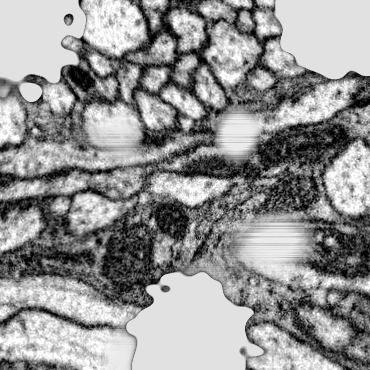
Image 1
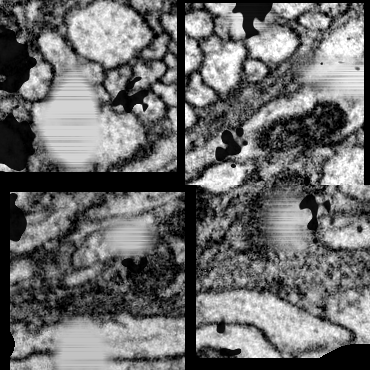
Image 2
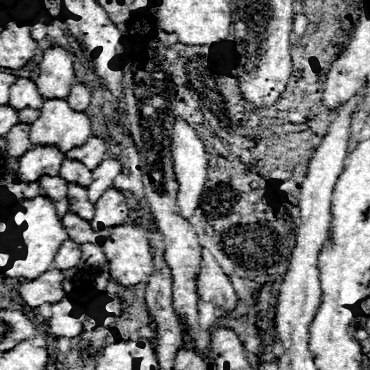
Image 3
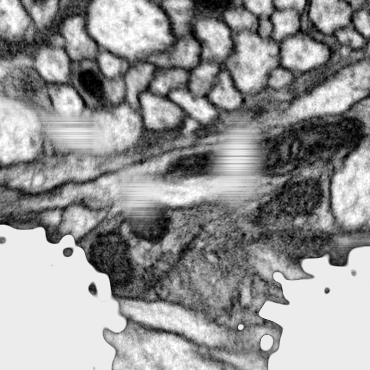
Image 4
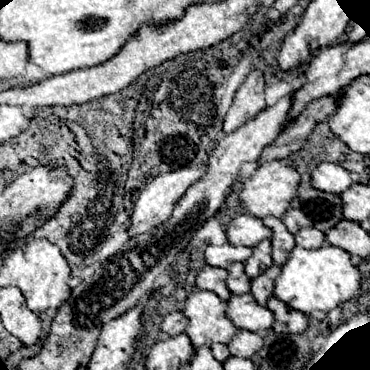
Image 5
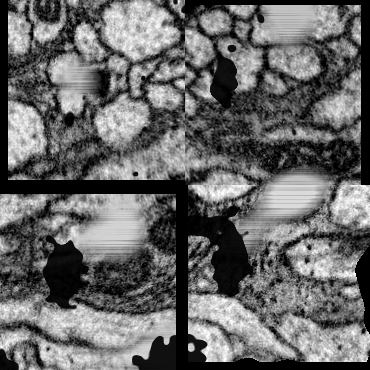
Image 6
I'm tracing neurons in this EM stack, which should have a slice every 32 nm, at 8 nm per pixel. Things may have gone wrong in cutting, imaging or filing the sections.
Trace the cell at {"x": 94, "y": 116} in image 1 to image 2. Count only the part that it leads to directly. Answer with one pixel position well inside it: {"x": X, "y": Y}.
{"x": 110, "y": 139}

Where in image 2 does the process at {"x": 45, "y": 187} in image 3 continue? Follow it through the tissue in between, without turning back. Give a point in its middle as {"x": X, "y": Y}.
{"x": 160, "y": 47}

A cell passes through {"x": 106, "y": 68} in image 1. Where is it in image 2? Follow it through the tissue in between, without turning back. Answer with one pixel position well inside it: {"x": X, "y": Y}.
{"x": 94, "y": 73}

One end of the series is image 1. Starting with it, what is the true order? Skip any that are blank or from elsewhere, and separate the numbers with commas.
1, 4, 3, 5, 6, 2

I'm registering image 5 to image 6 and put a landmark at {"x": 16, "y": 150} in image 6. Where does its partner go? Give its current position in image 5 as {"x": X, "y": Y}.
{"x": 352, "y": 106}

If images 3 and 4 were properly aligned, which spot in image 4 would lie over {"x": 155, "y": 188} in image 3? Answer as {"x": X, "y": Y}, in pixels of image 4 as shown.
{"x": 177, "y": 160}

